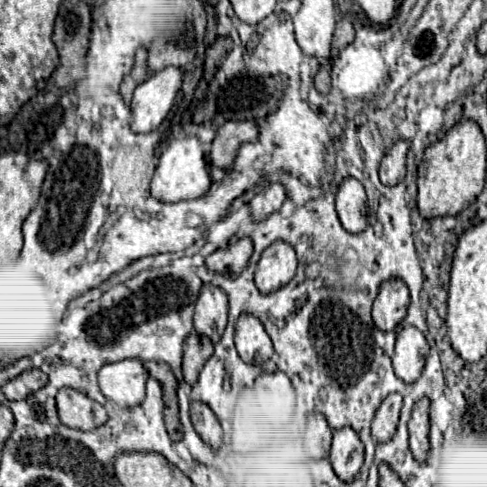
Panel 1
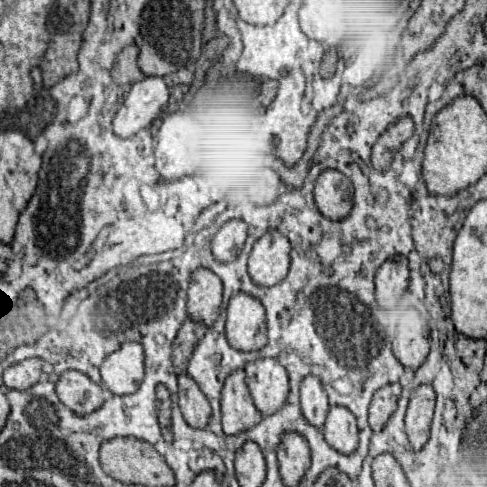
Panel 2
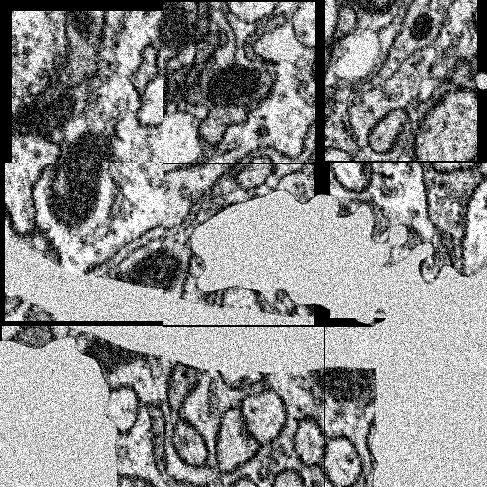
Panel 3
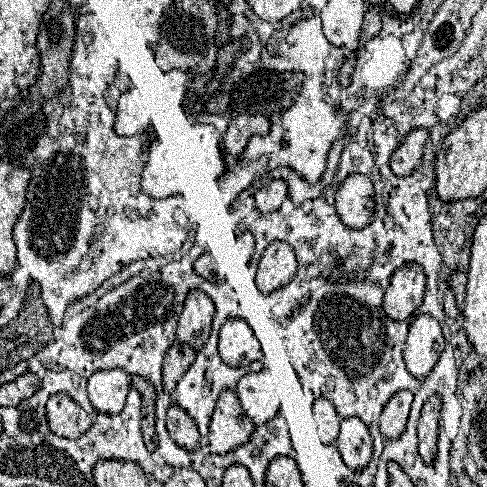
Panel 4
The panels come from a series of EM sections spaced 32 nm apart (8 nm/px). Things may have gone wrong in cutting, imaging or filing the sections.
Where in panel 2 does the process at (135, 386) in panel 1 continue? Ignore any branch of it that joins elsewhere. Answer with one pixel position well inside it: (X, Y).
(123, 372)

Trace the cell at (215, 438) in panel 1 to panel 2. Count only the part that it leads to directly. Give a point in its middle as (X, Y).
(195, 408)

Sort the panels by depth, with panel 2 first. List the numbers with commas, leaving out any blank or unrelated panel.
2, 3, 4, 1

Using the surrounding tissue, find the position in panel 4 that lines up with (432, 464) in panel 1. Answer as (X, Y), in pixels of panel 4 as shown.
(441, 472)

